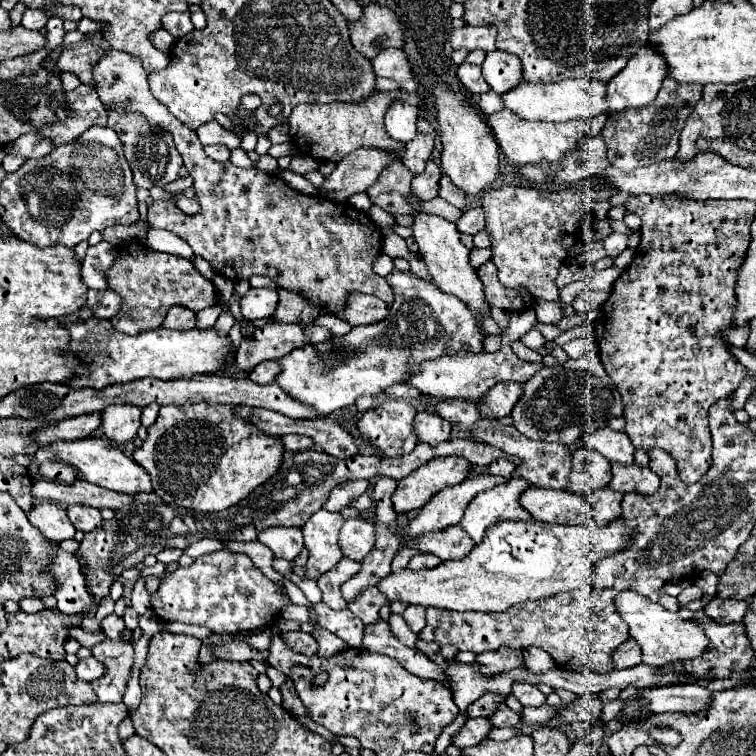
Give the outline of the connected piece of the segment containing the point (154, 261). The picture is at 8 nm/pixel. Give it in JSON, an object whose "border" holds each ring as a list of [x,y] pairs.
{"border":[[[128,242],[120,246],[118,260],[108,270],[108,288],[118,292],[124,300],[120,314],[110,318],[112,326],[118,332],[136,336],[140,332],[156,330],[168,308],[172,306],[184,306],[194,312],[200,312],[208,306],[216,304],[216,288],[210,280],[206,280],[190,260],[166,254],[166,252],[154,252],[138,242]]]}

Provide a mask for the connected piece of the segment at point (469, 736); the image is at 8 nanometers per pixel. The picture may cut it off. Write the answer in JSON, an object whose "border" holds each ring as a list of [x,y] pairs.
{"border":[[[468,718],[468,722],[464,724],[464,728],[460,730],[460,734],[454,736],[452,744],[460,746],[460,748],[468,748],[468,746],[476,746],[482,740],[488,738],[490,730],[492,730],[492,722],[488,718]]]}

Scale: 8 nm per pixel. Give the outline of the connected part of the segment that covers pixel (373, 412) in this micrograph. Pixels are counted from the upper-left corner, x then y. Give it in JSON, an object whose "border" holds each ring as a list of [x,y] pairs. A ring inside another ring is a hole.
{"border":[[[384,400],[360,418],[358,430],[382,456],[402,456],[412,452],[418,442],[416,432],[412,432],[416,414],[418,408],[406,400]]]}

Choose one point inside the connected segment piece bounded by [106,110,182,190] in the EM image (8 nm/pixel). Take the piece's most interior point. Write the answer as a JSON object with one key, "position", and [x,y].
{"position":[150,152]}

